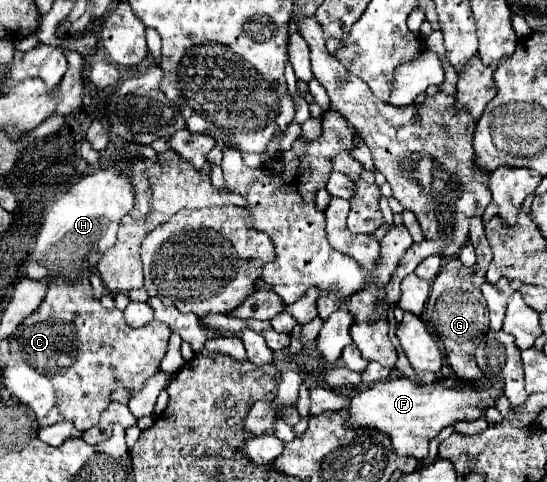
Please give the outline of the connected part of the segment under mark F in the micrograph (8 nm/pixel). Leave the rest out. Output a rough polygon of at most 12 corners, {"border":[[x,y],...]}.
{"border":[[376,382],[348,398],[348,428],[424,460],[440,430],[478,418],[500,384]]}

